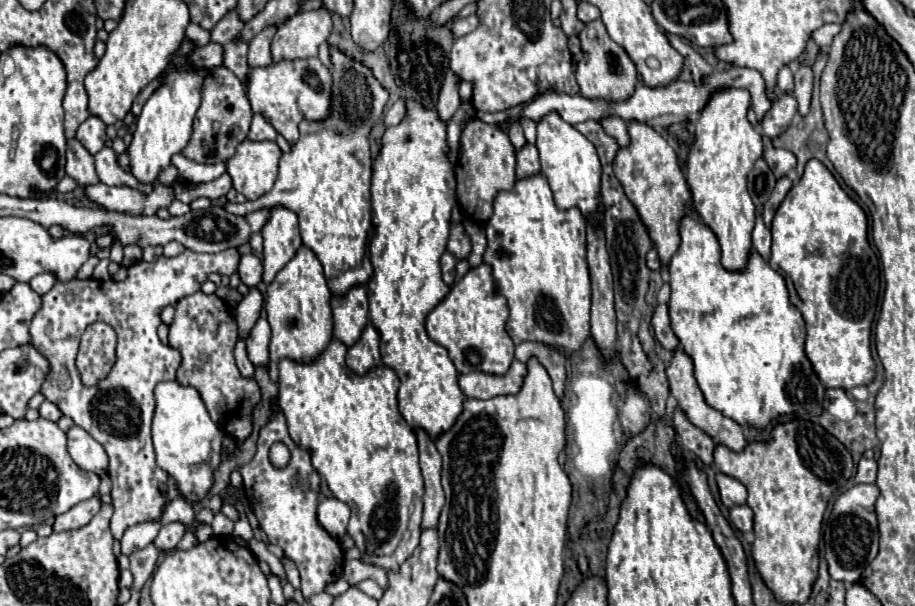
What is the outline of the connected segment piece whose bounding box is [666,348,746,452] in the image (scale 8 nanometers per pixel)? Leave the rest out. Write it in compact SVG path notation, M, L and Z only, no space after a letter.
M676 348L676 352L672 352L672 360L666 368L666 376L670 380L670 394L678 400L678 406L686 412L688 420L698 426L700 430L704 430L706 434L712 436L714 442L720 442L720 444L726 444L730 450L742 450L746 446L746 438L742 434L742 426L736 424L734 420L726 418L722 412L716 412L712 406L706 404L704 400L704 394L700 392L696 380L694 380L694 364L692 364L692 358L682 350L682 348Z

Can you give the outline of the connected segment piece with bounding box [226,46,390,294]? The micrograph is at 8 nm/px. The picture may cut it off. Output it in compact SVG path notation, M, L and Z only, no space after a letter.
M330 46L332 60L332 96L330 112L324 120L302 120L300 138L292 144L288 154L280 158L280 172L274 188L258 200L242 204L226 204L234 216L284 206L296 212L300 220L300 234L324 266L324 276L332 294L346 294L356 284L366 284L372 276L368 246L372 238L372 204L370 204L370 176L372 158L368 136L382 118L388 102L386 88L376 80L372 70L356 62L352 56Z

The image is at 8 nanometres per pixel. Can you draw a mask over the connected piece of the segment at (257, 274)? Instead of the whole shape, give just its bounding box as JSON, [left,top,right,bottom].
[238,254,264,286]

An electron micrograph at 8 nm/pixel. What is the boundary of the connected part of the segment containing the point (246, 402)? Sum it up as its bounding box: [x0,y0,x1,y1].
[170,290,260,446]

